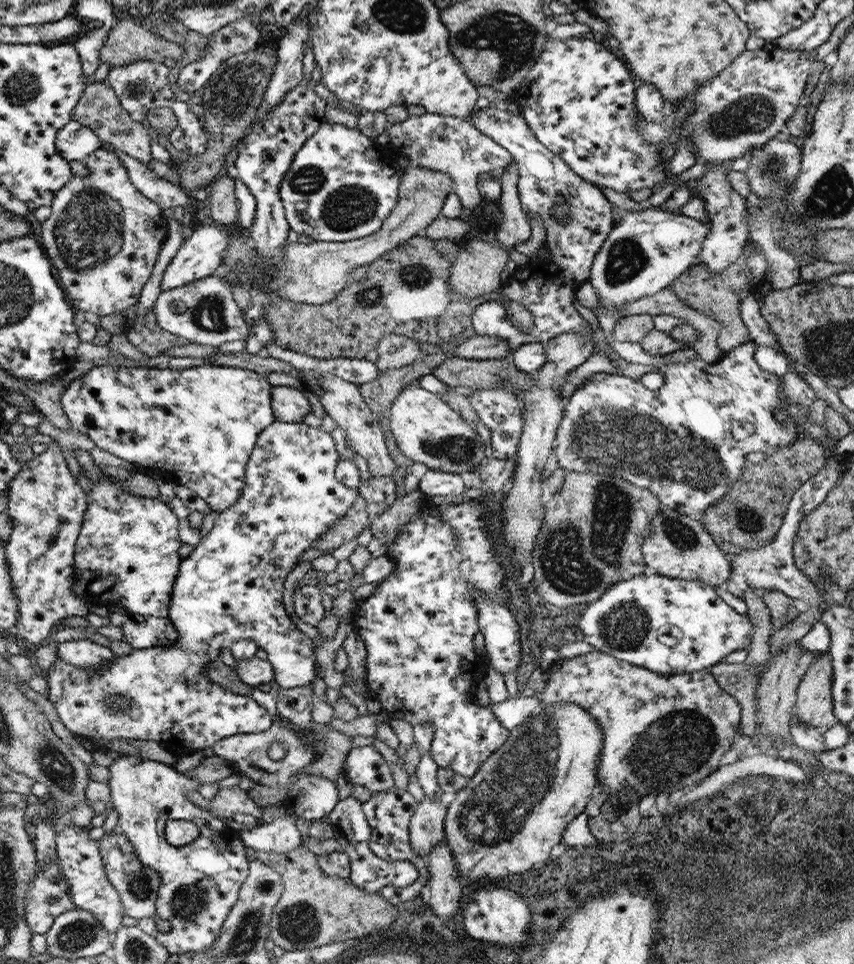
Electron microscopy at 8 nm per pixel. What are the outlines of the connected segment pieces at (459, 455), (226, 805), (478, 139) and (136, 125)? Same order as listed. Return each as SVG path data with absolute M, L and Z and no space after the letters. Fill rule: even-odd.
M409 383L388 408L390 428L399 450L413 463L426 464L433 471L471 472L474 466L493 459L493 449L486 447L477 431L466 423L462 415L452 410L438 395Z
M240 788L220 789L217 796L210 801L204 799L198 790L187 791L186 797L195 806L212 812L222 820L232 818L237 812L252 814L258 819L262 816L261 808L253 802L248 792Z
M424 113L412 115L404 122L386 126L390 136L387 151L391 157L402 154L412 158L416 167L429 168L433 172L446 173L454 184L453 191L458 195L462 207L474 209L480 206L482 197L477 185L486 173L502 171L514 159L500 143L496 143L486 133L478 130L467 119L441 114Z
M102 79L102 81L92 80L90 85L84 89L84 94L80 95L80 100L76 103L75 110L72 111L71 120L92 129L92 132L101 141L109 142L112 147L123 150L145 165L154 160L148 130L144 129L138 117L128 114L128 111L120 105L118 96L114 94L112 87L106 83L106 79Z

